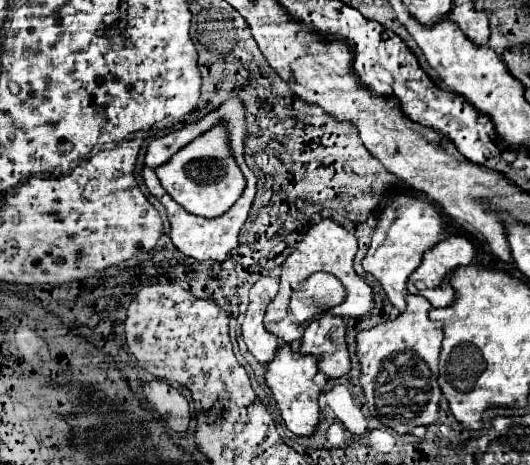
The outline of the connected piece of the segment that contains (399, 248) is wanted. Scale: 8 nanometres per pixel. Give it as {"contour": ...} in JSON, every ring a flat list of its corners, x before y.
{"contour":[[397,195,393,201,381,211,377,219,377,227,373,233,371,247,363,259,363,269,371,273,383,287,391,305,403,313,405,297,407,297,407,279,421,265,423,253,433,249,441,239,441,215,439,211,417,197]]}

